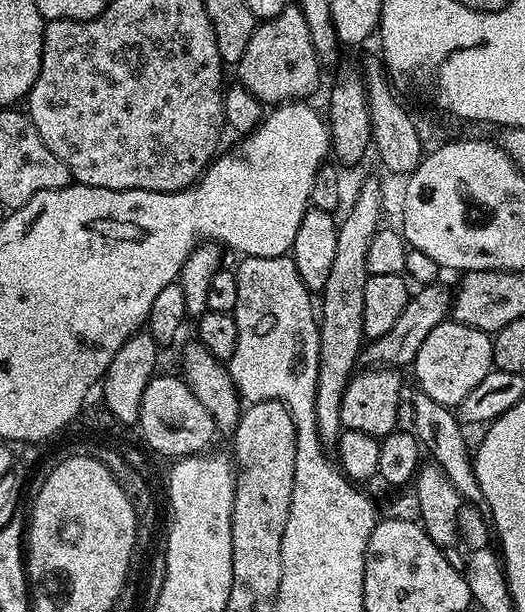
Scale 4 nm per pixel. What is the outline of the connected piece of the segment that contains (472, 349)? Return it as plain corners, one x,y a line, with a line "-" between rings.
447,319
440,322
432,331
428,331
428,339
420,343
420,351
416,351
414,356
412,372
418,380
417,388
424,395
434,399
436,403
456,407
464,399
464,395
468,395
468,391
472,391
472,387
476,387
476,383
480,383
480,379
484,379
484,375
488,375
493,368
494,342
491,334
474,329
471,325
461,325
458,321

